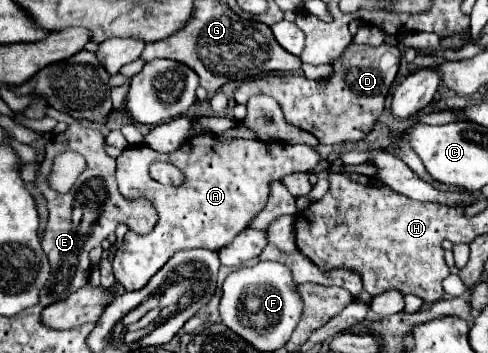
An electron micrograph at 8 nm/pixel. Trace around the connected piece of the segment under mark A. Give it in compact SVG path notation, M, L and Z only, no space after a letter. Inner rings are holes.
M202 132L186 140L174 152L156 152L146 144L128 146L116 158L116 180L120 194L128 200L146 198L158 212L158 222L148 234L126 232L120 250L114 254L112 270L116 280L130 292L140 290L180 250L228 246L264 210L270 184L284 176L312 170L320 154L312 146L294 146L270 140L220 140L214 132ZM168 162L184 174L180 186L160 184L150 176L150 164Z

